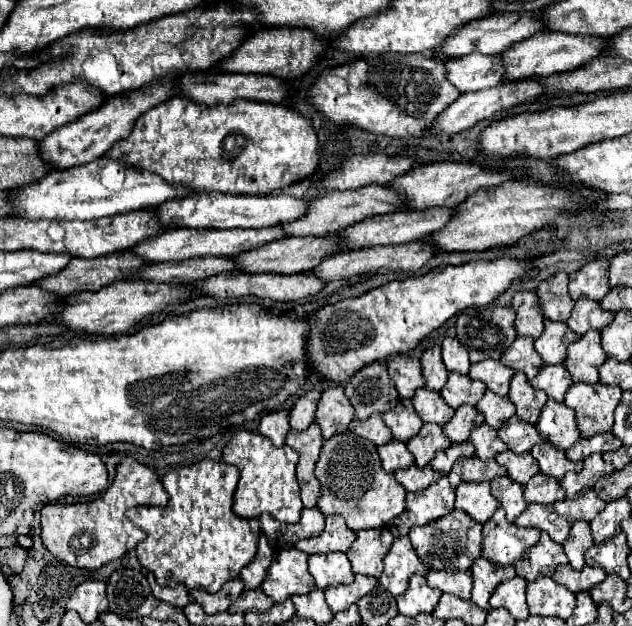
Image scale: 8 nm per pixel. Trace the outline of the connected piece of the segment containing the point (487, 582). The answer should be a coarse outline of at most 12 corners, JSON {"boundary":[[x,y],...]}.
{"boundary":[[477,558],[473,596],[479,608],[489,608],[493,590],[515,576],[513,566]]}

